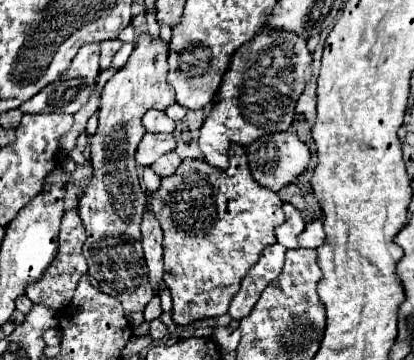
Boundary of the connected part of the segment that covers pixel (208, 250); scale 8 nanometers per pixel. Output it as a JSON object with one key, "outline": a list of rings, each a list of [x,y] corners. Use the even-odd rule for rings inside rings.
{"outline":[[[231,147],[227,171],[219,171],[201,159],[187,159],[175,175],[161,181],[159,193],[147,193],[165,233],[163,279],[171,289],[177,325],[225,315],[247,269],[257,263],[265,247],[277,243],[273,231],[283,221],[283,203],[277,193],[253,181],[245,147]]]}

